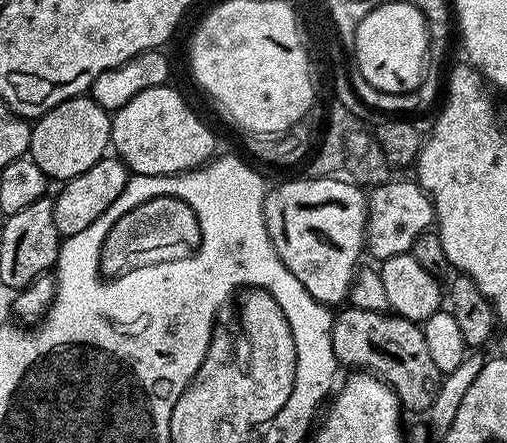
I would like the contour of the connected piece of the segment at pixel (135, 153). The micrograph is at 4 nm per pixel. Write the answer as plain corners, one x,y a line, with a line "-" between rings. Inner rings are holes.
171,85
145,89
145,93
137,93
133,101
121,105
121,109
111,115
111,147
131,175
180,175
183,171
193,171
210,163
216,154
214,133
183,100
182,93
174,91

